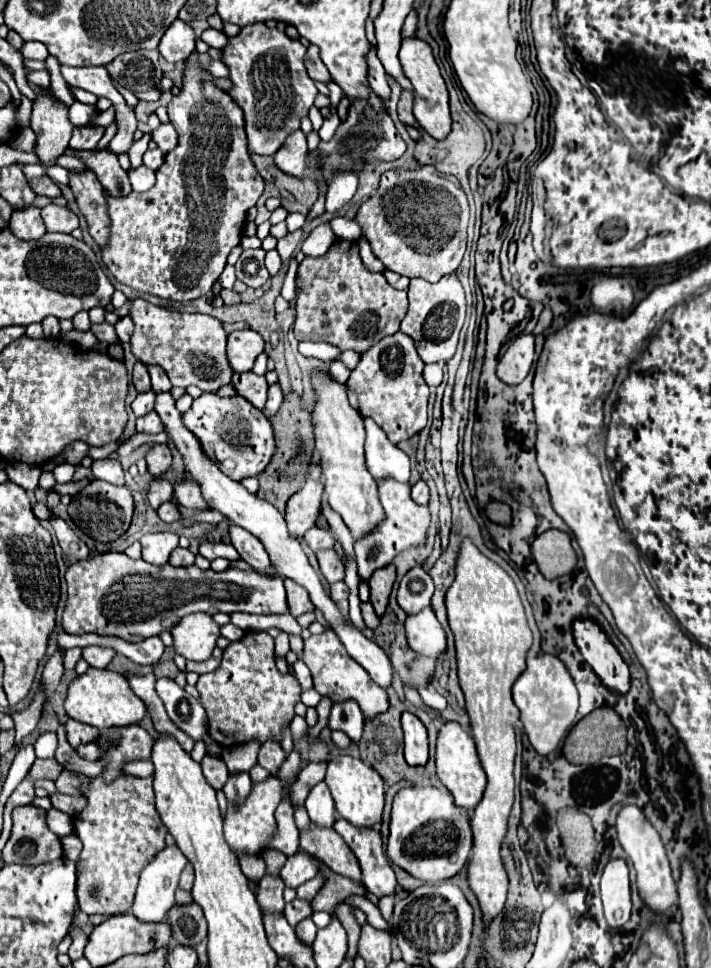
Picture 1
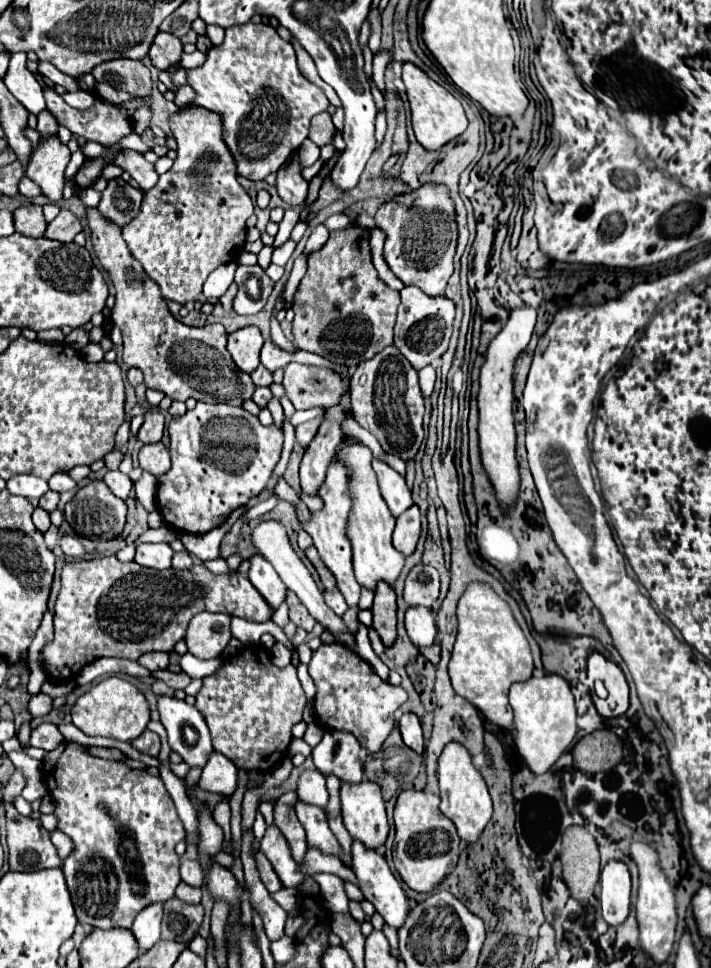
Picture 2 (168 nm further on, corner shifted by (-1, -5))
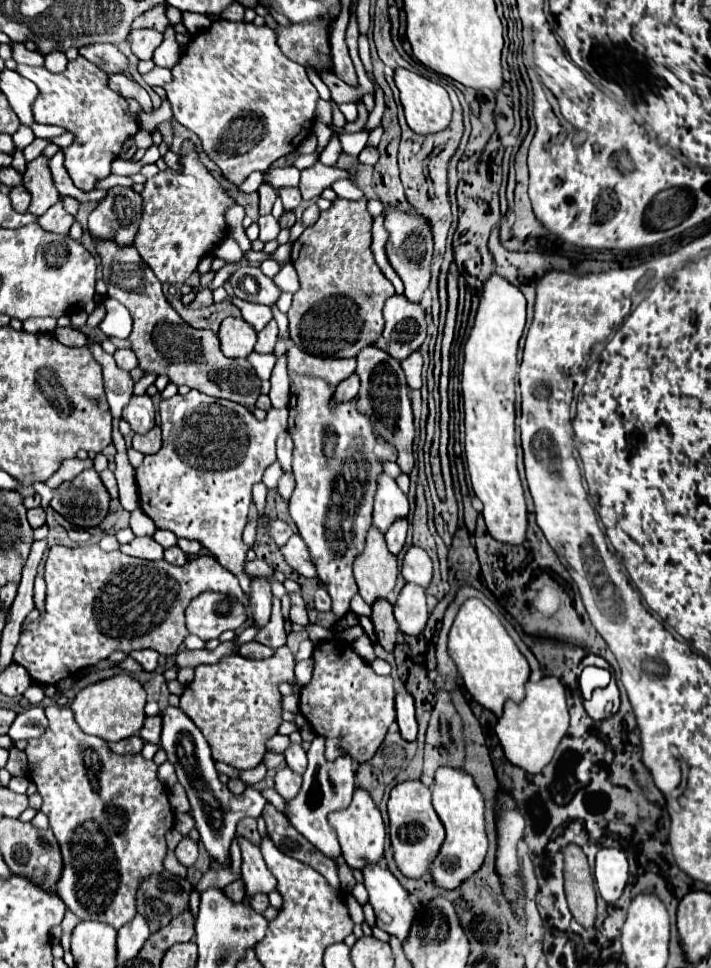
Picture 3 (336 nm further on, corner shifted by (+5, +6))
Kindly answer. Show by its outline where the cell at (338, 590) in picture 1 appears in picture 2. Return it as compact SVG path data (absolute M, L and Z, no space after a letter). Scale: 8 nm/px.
M325 592L325 602L339 616L343 616L345 610L347 610L347 604L345 604L345 600L343 600L343 596L339 592Z

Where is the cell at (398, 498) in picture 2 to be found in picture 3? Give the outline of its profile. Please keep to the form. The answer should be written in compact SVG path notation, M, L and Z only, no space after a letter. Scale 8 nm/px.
M381 473L377 477L373 523L381 529L381 533L385 533L389 523L393 523L393 519L407 517L407 513L409 513L407 495L397 487L393 477Z

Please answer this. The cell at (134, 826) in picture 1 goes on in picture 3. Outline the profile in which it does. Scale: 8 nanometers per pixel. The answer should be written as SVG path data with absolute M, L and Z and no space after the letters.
M45 707L45 713L47 713L47 719L49 719L49 727L47 731L39 737L39 739L31 739L25 753L29 757L29 779L37 783L37 791L41 793L43 797L43 805L41 805L41 811L49 817L49 823L51 823L51 829L59 841L59 847L61 847L61 855L63 855L63 871L61 871L61 877L59 877L59 883L57 883L57 893L59 897L65 901L67 909L71 909L79 919L91 919L91 921L103 921L103 923L109 923L111 927L119 929L121 925L125 925L133 915L135 915L135 903L137 903L137 889L139 885L149 879L151 875L159 875L161 871L165 871L163 867L163 859L167 855L167 845L165 845L165 833L169 829L173 829L173 823L175 823L175 813L169 805L169 799L167 799L167 789L165 785L157 779L157 765L153 761L145 761L141 755L117 755L113 753L105 741L101 741L101 737L93 737L93 735L87 735L79 729L79 725L75 723L75 717L73 717L73 711L69 707Z

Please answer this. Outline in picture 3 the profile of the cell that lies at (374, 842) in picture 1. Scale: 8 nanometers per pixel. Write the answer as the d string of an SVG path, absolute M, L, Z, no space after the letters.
M367 863L363 867L363 879L369 891L369 903L375 909L377 927L405 941L409 923L415 915L415 907L409 903L409 893L387 867L381 867L381 863Z

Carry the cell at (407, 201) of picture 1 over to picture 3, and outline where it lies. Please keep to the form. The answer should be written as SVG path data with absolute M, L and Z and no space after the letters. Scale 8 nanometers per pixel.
M385 207L383 215L385 215L385 229L389 233L389 241L385 245L389 263L405 285L405 297L421 301L423 293L429 289L431 279L431 259L433 259L431 223L421 213L409 213L397 207Z

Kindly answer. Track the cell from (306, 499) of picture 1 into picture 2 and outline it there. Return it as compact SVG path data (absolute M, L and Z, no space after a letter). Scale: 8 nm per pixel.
M341 404L329 408L325 412L325 418L319 426L317 436L313 438L313 442L309 444L309 448L303 454L301 460L301 490L305 490L307 494L317 494L317 488L321 486L321 482L325 480L327 468L333 460L335 448L339 446L341 438L345 436L341 430L341 422L347 416L347 408L343 408Z

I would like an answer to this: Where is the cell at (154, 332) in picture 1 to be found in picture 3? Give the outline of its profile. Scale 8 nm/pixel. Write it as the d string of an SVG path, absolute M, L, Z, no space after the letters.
M95 239L95 247L101 257L103 281L109 289L107 295L123 303L131 313L133 331L127 341L139 359L141 371L167 375L175 385L187 385L205 395L231 399L251 409L261 395L261 379L257 379L253 367L249 367L247 361L225 357L215 331L195 329L177 315L177 311L167 303L155 273L133 245L123 247L113 239Z

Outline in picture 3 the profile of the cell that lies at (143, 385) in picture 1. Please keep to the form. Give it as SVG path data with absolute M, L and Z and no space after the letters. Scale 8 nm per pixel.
M117 349L113 357L115 357L117 365L119 365L123 371L131 371L131 369L137 367L137 357L135 357L135 353L133 353L131 349Z

